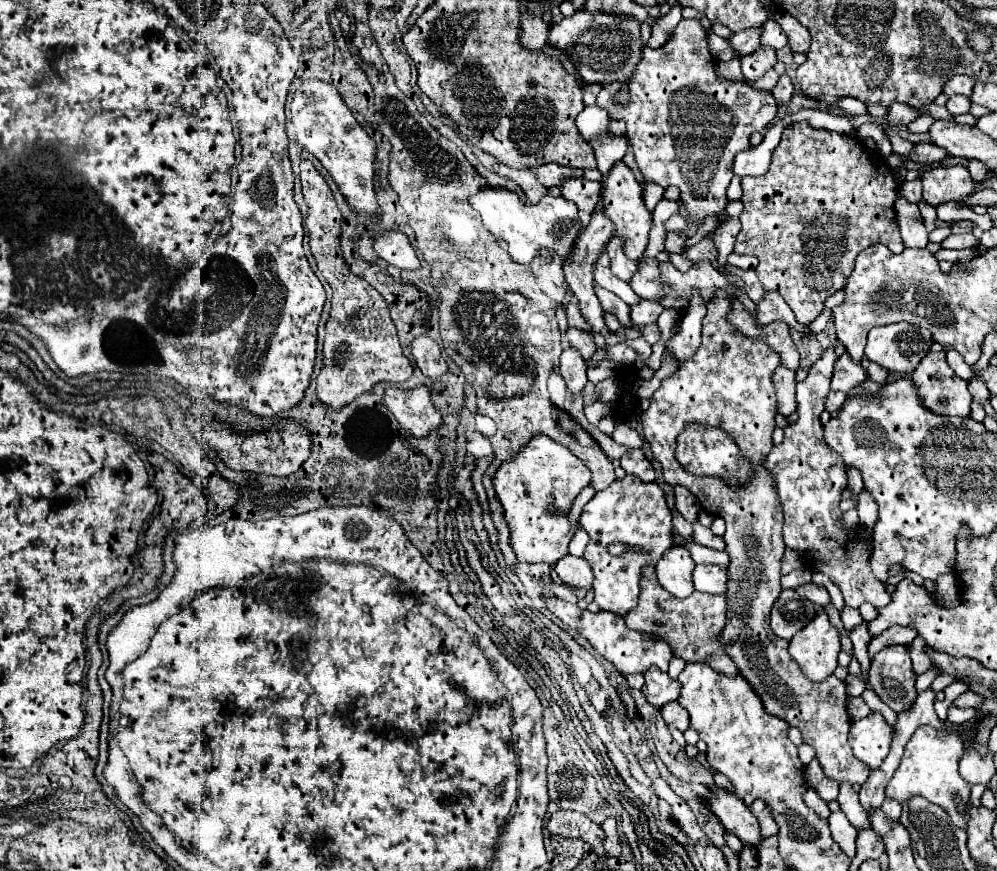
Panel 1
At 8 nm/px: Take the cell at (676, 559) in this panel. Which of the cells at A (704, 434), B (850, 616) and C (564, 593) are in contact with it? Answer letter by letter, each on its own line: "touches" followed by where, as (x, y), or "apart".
A: apart
B: apart
C: apart

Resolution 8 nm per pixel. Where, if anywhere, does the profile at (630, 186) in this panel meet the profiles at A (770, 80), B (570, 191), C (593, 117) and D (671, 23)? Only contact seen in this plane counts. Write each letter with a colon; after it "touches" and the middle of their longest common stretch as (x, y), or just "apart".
A: apart
B: touches (599, 193)
C: touches (611, 167)
D: apart

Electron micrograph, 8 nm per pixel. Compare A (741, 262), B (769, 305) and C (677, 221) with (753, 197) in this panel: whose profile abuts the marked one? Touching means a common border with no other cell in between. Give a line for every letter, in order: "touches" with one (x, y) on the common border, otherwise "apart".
A: touches (750, 255)
B: touches (788, 306)
C: apart

